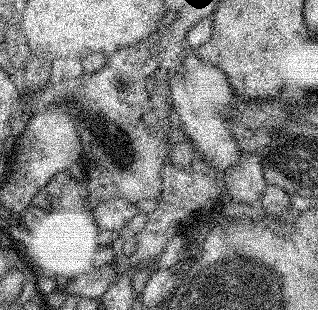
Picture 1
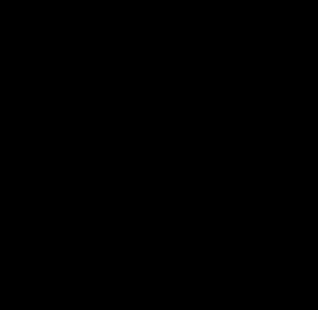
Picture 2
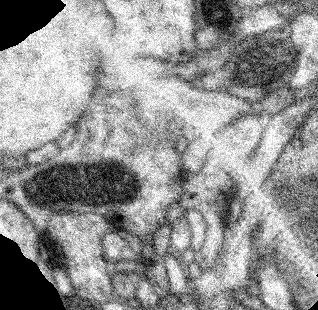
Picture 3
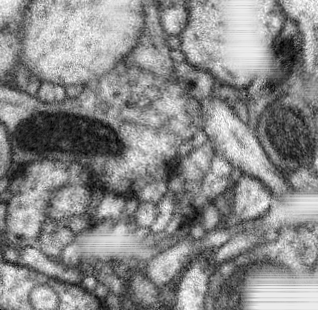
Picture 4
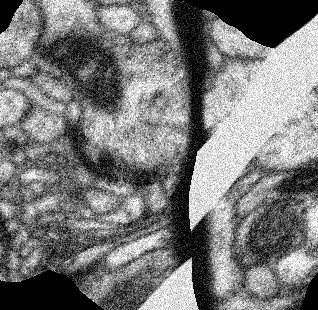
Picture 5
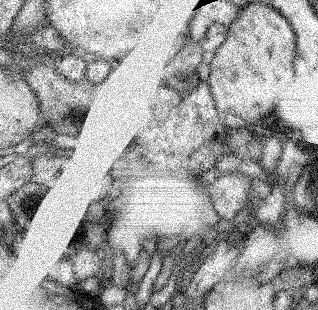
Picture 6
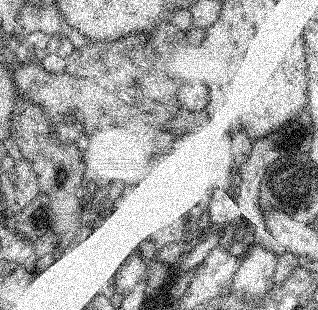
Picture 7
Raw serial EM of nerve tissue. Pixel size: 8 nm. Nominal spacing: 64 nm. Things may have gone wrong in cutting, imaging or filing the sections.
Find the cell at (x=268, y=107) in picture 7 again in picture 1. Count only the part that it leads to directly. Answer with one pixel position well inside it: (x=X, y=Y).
(x=259, y=25)

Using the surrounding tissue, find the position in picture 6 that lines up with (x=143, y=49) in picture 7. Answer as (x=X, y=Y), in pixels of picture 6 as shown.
(x=173, y=75)

